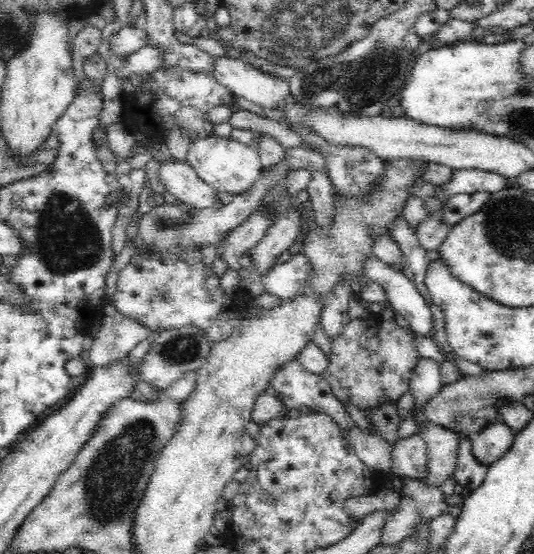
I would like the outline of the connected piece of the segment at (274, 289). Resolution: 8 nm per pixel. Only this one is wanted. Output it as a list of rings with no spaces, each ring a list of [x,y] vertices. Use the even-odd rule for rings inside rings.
[[[293,255],[292,259],[274,265],[263,275],[264,294],[280,300],[294,297],[308,283],[309,271],[310,264],[304,255]]]

